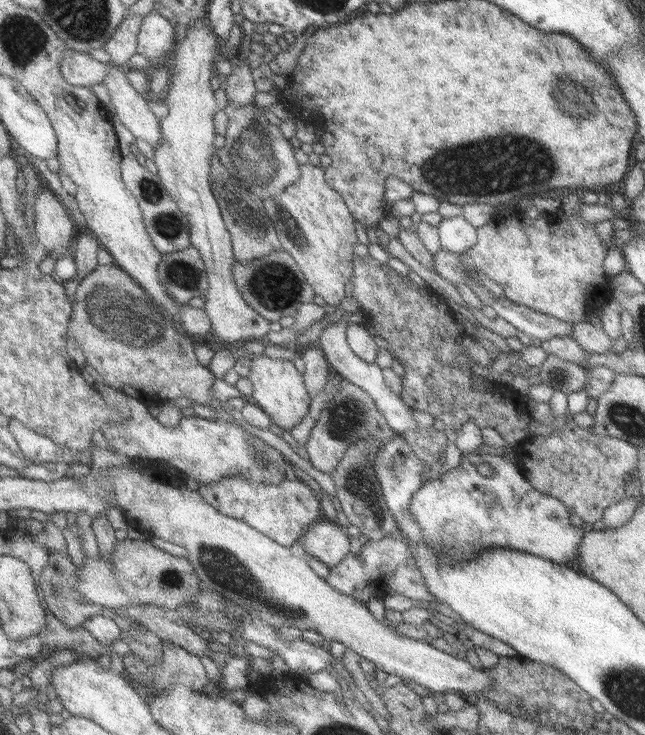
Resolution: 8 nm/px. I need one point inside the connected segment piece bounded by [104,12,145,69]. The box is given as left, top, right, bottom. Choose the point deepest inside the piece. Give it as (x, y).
(123, 45)

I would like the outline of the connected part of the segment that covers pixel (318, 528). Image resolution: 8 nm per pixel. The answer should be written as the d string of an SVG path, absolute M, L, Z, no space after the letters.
M327 518L311 526L300 542L307 554L328 567L337 565L349 552L347 534Z

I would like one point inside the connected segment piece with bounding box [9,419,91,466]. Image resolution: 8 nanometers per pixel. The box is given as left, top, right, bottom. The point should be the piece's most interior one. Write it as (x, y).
(39, 449)

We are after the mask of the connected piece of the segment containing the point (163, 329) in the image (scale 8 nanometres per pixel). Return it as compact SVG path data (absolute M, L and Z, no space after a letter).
M99 265L91 275L77 281L73 317L67 335L82 349L85 363L96 370L103 384L118 389L126 396L144 401L151 407L177 398L189 399L193 404L207 404L211 401L221 401L223 404L223 400L212 398L211 388L216 376L198 359L194 346L196 339L189 337L167 316L164 308L129 273L117 265Z

